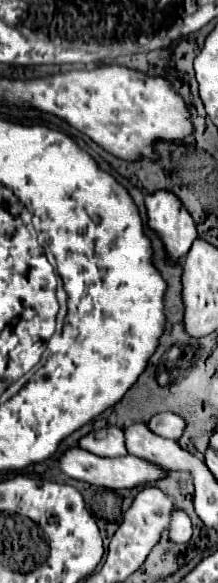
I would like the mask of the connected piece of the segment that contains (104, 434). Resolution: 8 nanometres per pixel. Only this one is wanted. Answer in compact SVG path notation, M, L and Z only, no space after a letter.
M105 427L105 429L89 431L85 437L79 439L79 447L87 449L95 455L101 455L101 457L127 455L123 431L119 427Z

